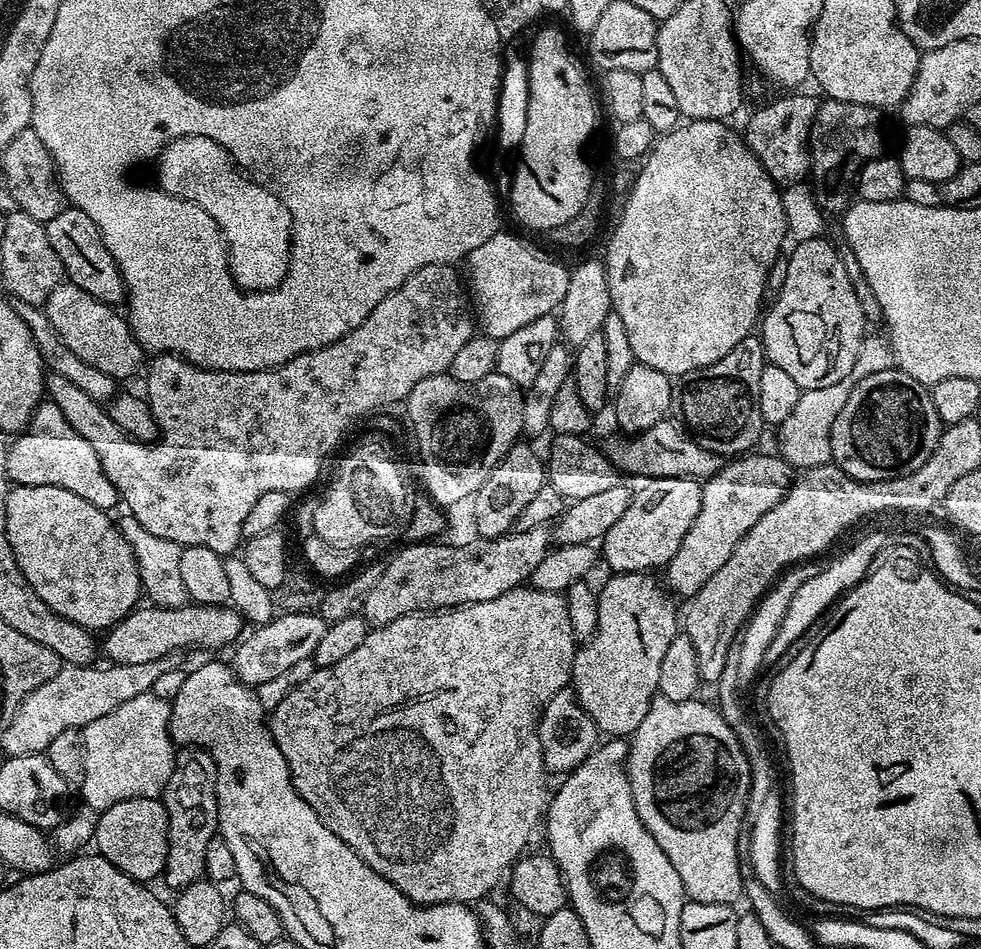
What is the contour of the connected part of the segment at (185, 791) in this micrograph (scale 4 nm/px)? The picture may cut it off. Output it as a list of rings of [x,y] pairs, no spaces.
[[[184,746],[176,753],[176,765],[170,774],[170,782],[166,782],[162,803],[168,815],[168,853],[162,873],[162,880],[179,890],[190,886],[190,882],[201,879],[204,876],[206,866],[206,845],[210,838],[217,835],[218,805],[216,804],[216,763],[209,752],[195,746]]]

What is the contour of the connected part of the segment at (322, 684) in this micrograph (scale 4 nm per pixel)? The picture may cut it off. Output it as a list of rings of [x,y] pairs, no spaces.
[[[531,586],[511,588],[506,594],[498,594],[498,598],[490,598],[490,602],[459,604],[456,608],[445,608],[435,612],[412,612],[410,615],[398,618],[386,626],[372,628],[366,634],[366,638],[362,638],[362,646],[356,647],[347,658],[342,658],[342,662],[334,662],[334,666],[329,668],[317,668],[314,674],[310,674],[310,678],[306,678],[306,682],[294,686],[294,690],[290,690],[282,698],[282,702],[278,702],[278,706],[271,709],[270,727],[272,737],[278,746],[278,750],[282,750],[282,758],[286,758],[286,766],[292,775],[292,785],[296,787],[296,793],[312,807],[314,814],[318,814],[318,818],[327,828],[334,830],[334,834],[338,834],[338,838],[342,838],[342,842],[346,842],[346,846],[350,846],[350,850],[357,852],[374,871],[382,874],[382,878],[386,878],[394,886],[398,886],[398,890],[402,890],[402,894],[406,894],[406,898],[410,898],[416,904],[454,902],[455,904],[471,905],[473,902],[479,902],[493,895],[492,891],[499,886],[500,879],[502,879],[502,884],[505,877],[509,875],[512,865],[521,856],[525,855],[527,848],[524,847],[527,846],[532,831],[535,828],[537,831],[538,825],[545,815],[550,799],[550,787],[548,788],[550,776],[542,762],[542,746],[538,742],[540,710],[546,706],[546,702],[550,702],[550,698],[554,698],[554,694],[558,694],[558,690],[569,687],[577,647],[578,642],[570,630],[570,614],[566,614],[566,602],[563,595],[558,592],[543,592]]]

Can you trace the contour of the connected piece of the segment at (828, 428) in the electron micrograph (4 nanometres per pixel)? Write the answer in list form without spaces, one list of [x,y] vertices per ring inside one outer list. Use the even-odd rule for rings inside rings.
[[[847,376],[842,378],[842,382],[834,382],[834,386],[801,391],[798,406],[794,406],[794,410],[790,410],[790,416],[778,426],[780,432],[778,455],[786,463],[791,464],[793,469],[817,468],[823,464],[833,463],[830,434],[834,426],[834,418],[842,414],[842,406],[846,406],[846,398],[852,393],[853,383],[853,377]]]

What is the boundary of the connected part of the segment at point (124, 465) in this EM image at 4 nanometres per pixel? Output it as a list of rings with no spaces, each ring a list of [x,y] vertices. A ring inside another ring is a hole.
[[[431,264],[414,270],[414,274],[410,274],[410,278],[406,278],[406,282],[402,282],[402,286],[398,286],[393,292],[386,294],[386,298],[382,298],[382,302],[378,302],[378,306],[374,306],[374,310],[357,328],[350,330],[345,336],[335,340],[333,344],[298,354],[293,360],[287,360],[285,364],[279,364],[276,368],[258,370],[257,372],[223,372],[213,368],[199,368],[197,364],[191,364],[183,356],[153,355],[151,357],[153,359],[152,365],[148,368],[148,377],[145,378],[144,389],[142,389],[156,419],[158,435],[151,442],[133,440],[127,432],[123,432],[110,419],[103,403],[97,402],[90,394],[78,390],[78,386],[74,386],[74,382],[70,382],[70,378],[66,378],[62,374],[48,372],[44,377],[44,391],[47,399],[52,400],[54,406],[58,406],[58,410],[62,410],[62,418],[66,418],[66,422],[70,422],[70,426],[74,426],[74,430],[78,434],[82,434],[82,438],[86,438],[86,442],[90,442],[90,446],[94,446],[94,454],[98,454],[98,462],[102,462],[102,470],[106,474],[106,478],[110,478],[122,504],[128,507],[125,508],[127,515],[138,518],[138,522],[143,528],[150,530],[150,534],[156,535],[157,538],[170,538],[170,542],[178,542],[185,548],[206,546],[206,550],[214,550],[224,558],[235,553],[241,547],[242,541],[245,539],[246,514],[250,514],[254,502],[258,502],[258,498],[262,498],[262,494],[270,494],[270,490],[295,494],[295,492],[302,491],[303,488],[310,487],[320,476],[324,455],[343,438],[344,431],[347,430],[351,420],[358,419],[363,412],[372,414],[377,410],[387,409],[384,408],[387,404],[396,404],[399,400],[400,403],[407,401],[410,390],[414,390],[414,386],[418,386],[418,382],[431,376],[447,373],[450,362],[454,362],[454,354],[458,354],[459,348],[474,334],[474,316],[470,311],[470,300],[466,295],[461,273],[459,276],[455,272],[456,270],[451,264]]]

